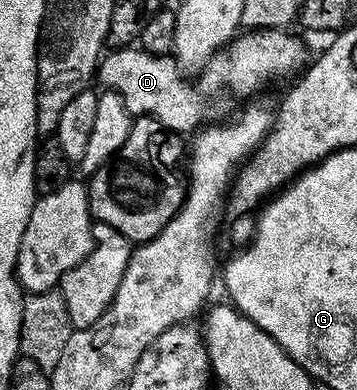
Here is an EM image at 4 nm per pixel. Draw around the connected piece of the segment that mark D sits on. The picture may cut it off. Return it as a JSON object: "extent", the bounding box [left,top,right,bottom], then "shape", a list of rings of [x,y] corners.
{"extent":[97,29,308,133],"shape":[[[251,29],[243,34],[231,39],[226,49],[216,51],[199,71],[196,87],[179,79],[181,70],[174,58],[151,55],[135,45],[108,50],[97,64],[97,79],[104,83],[104,88],[119,95],[130,116],[156,119],[171,133],[191,133],[204,122],[202,119],[210,113],[211,103],[234,95],[251,95],[270,79],[302,72],[308,62],[302,41],[295,35],[287,35],[291,33],[286,30]]]}

